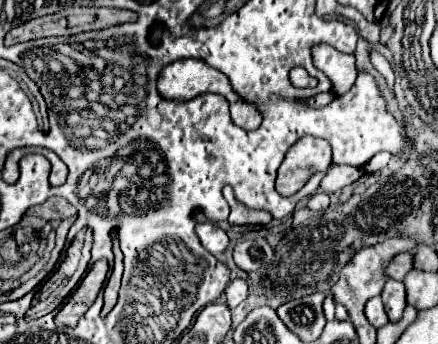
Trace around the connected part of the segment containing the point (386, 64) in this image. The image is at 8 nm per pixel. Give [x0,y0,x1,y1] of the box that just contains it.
[370,51,394,87]

